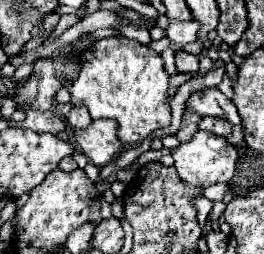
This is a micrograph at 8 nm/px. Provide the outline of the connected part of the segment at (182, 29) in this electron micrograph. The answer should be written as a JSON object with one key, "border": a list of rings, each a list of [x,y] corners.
{"border":[[[192,20],[192,22],[170,22],[166,36],[170,38],[172,44],[186,46],[186,44],[198,40],[198,30],[200,30],[200,22],[196,22],[196,20]]]}

